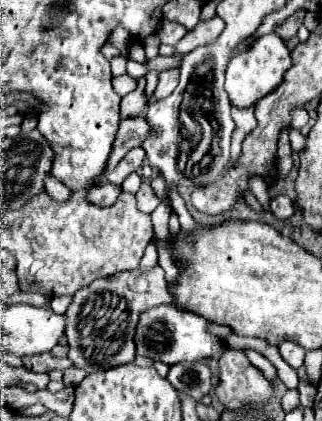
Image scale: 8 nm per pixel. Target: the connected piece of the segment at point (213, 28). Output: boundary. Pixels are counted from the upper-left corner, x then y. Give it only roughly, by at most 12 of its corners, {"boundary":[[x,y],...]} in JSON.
{"boundary":[[218,16],[200,20],[176,44],[176,54],[210,44],[224,30]]}

